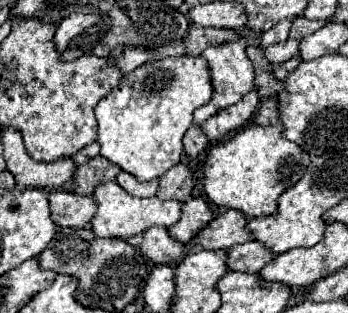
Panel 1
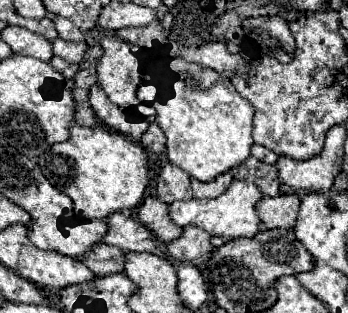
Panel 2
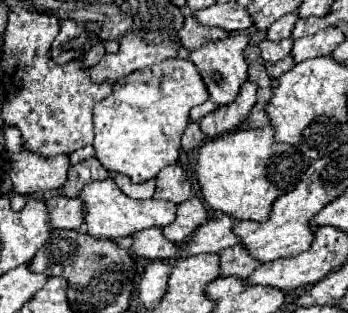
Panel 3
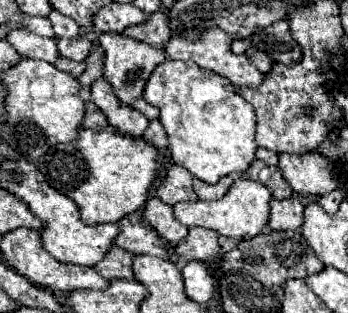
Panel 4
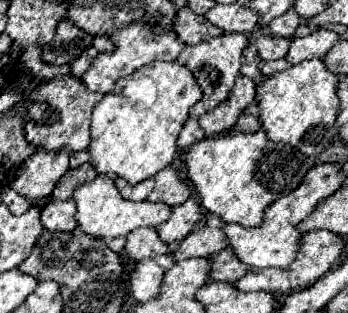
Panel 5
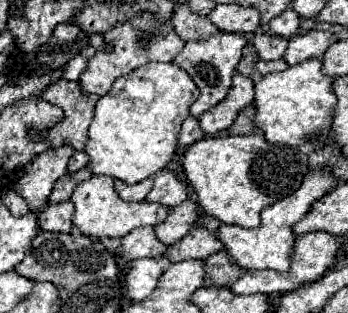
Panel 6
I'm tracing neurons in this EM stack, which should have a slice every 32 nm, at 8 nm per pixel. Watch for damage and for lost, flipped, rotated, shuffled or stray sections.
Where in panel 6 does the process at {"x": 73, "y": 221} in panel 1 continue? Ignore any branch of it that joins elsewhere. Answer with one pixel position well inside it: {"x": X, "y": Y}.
{"x": 57, "y": 217}

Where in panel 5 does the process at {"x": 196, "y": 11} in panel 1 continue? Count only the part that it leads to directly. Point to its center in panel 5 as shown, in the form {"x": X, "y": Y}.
{"x": 230, "y": 18}

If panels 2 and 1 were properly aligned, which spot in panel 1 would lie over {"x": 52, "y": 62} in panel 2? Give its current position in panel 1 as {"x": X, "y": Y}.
{"x": 295, "y": 62}

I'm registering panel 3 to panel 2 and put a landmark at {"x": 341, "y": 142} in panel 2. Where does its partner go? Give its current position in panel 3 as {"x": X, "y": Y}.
{"x": 6, "y": 142}

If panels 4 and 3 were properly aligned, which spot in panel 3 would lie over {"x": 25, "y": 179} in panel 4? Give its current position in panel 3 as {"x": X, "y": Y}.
{"x": 322, "y": 179}

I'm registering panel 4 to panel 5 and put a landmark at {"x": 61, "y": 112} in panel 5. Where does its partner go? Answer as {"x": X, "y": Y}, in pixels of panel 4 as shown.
{"x": 286, "y": 112}

